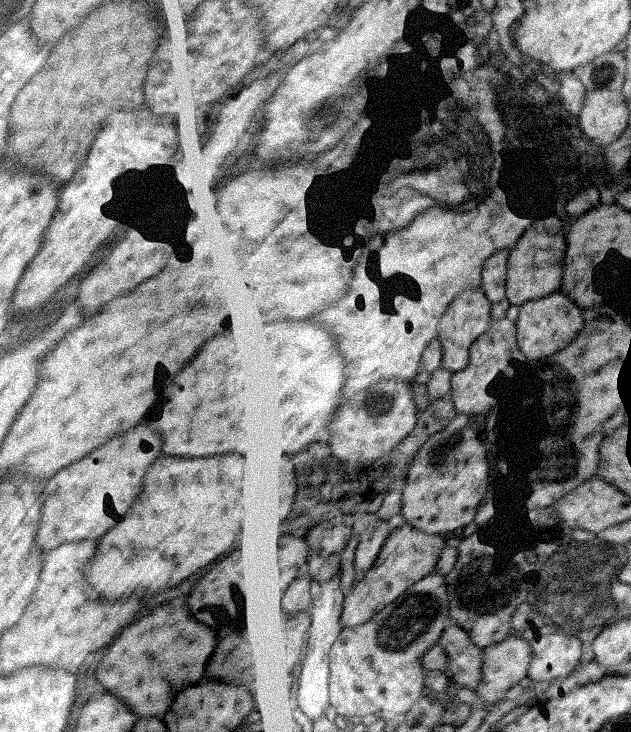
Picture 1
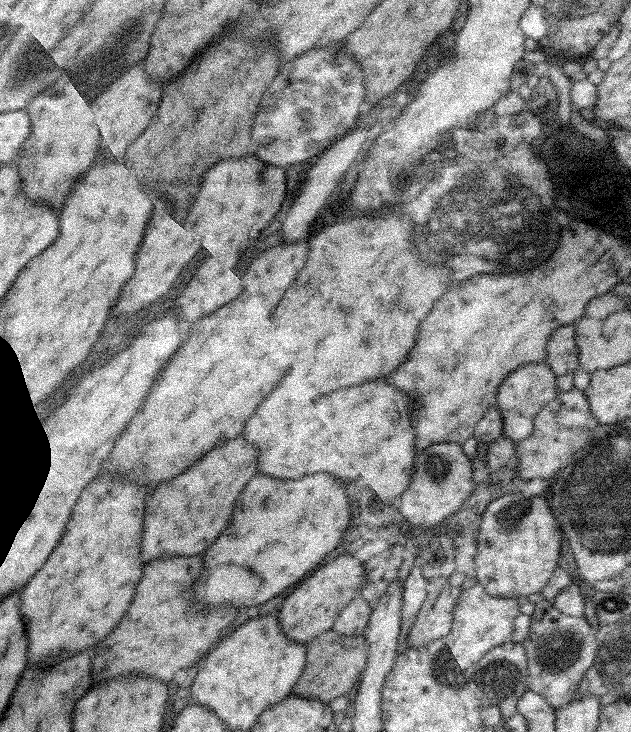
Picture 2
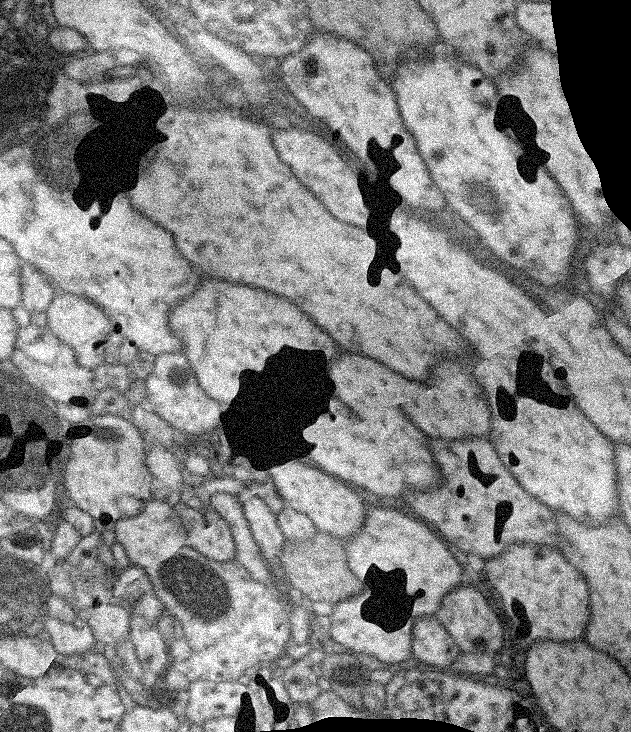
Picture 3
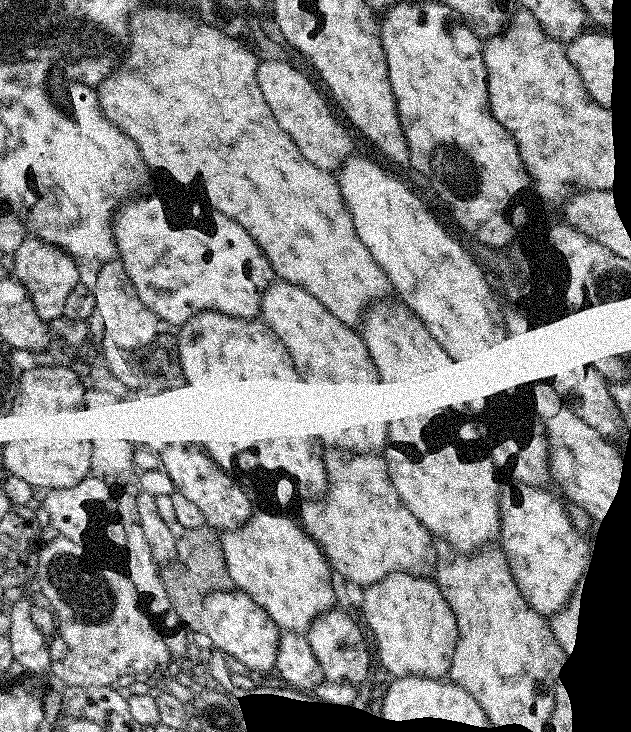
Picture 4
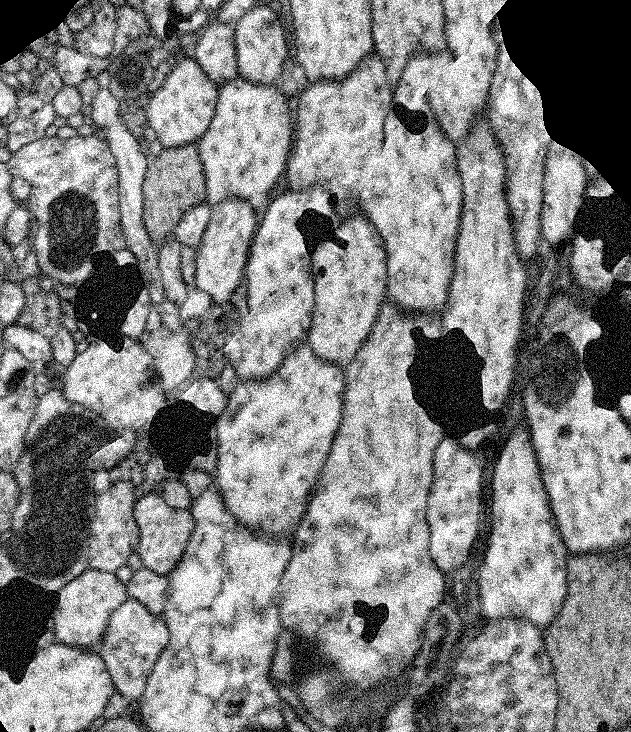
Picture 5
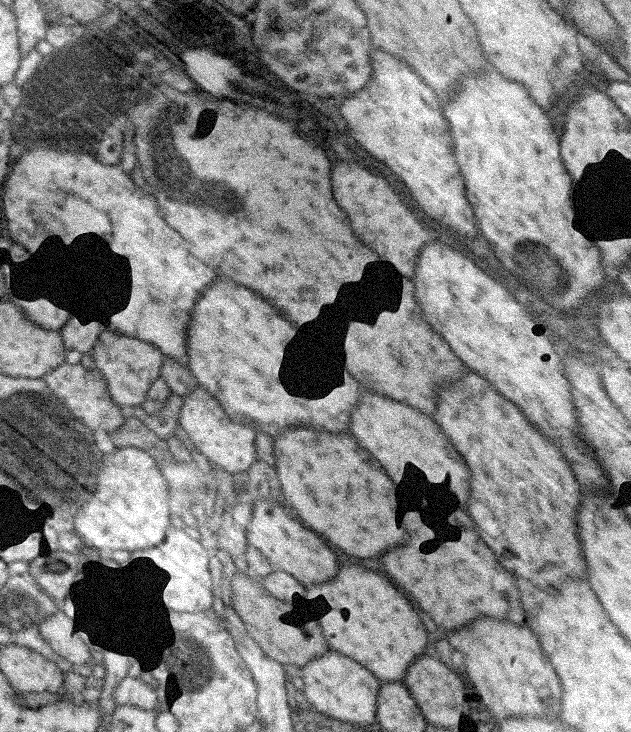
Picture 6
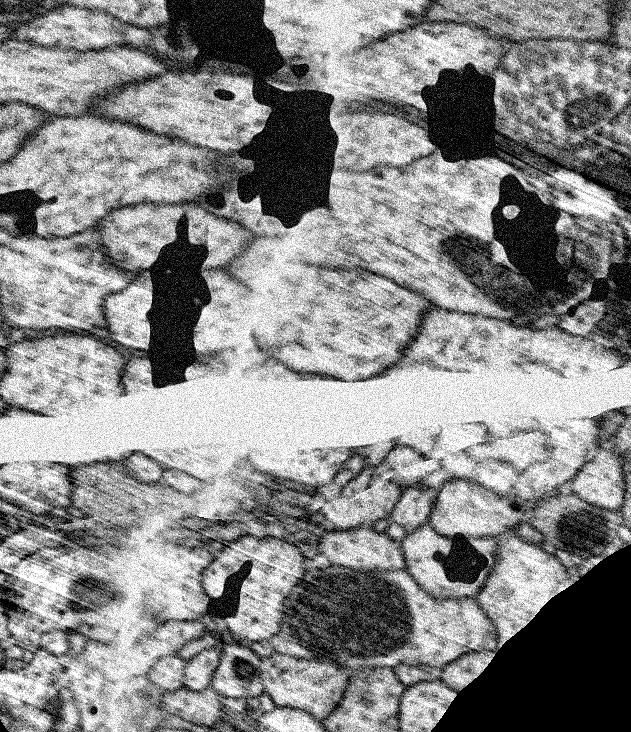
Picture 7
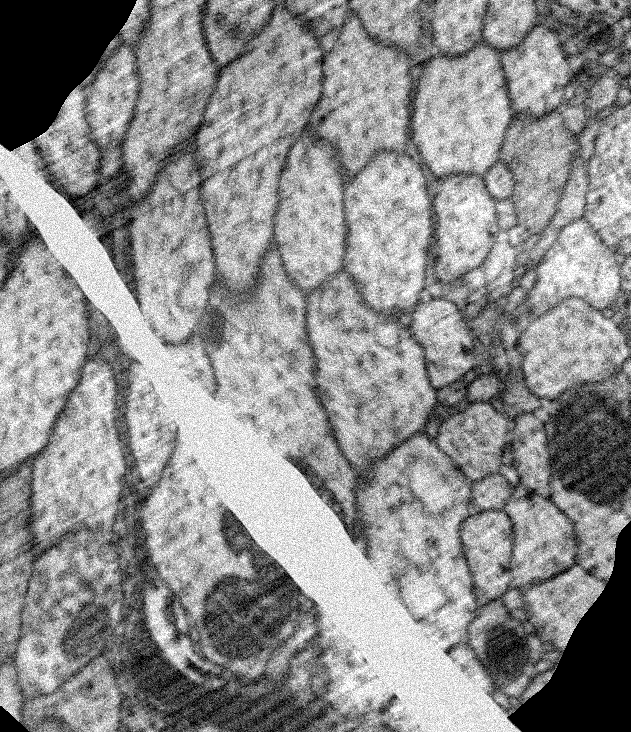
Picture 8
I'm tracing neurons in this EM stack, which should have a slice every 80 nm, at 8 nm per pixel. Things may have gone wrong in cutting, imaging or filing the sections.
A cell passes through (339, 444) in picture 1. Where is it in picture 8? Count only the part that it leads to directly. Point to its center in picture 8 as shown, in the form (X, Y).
(437, 326)

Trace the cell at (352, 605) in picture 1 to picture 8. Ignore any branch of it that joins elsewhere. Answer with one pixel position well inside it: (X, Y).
(578, 263)

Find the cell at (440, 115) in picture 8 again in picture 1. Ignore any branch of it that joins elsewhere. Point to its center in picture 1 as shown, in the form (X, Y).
(165, 651)

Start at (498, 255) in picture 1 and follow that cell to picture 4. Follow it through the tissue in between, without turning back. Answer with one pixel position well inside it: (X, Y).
(8, 235)

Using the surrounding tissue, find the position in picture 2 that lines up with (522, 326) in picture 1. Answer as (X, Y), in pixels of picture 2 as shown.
(592, 395)

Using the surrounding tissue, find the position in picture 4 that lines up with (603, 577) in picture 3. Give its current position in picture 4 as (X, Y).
(477, 620)

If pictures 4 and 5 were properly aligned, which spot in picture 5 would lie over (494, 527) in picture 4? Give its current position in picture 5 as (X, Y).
(449, 46)

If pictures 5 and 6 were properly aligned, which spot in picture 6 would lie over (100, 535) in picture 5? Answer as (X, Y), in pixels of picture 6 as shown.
(76, 399)

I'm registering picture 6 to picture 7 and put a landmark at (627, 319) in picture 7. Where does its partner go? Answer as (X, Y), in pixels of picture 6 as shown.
(82, 110)

